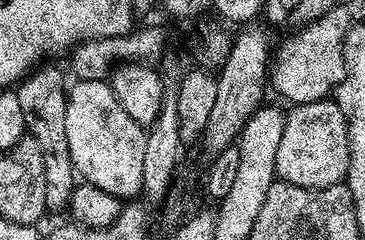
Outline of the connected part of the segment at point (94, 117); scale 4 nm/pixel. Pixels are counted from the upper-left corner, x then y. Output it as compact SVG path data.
M75 80L70 85L65 106L65 138L69 138L69 158L73 158L73 166L82 183L92 184L120 198L135 198L142 193L141 166L145 162L147 132L121 110L107 80Z

